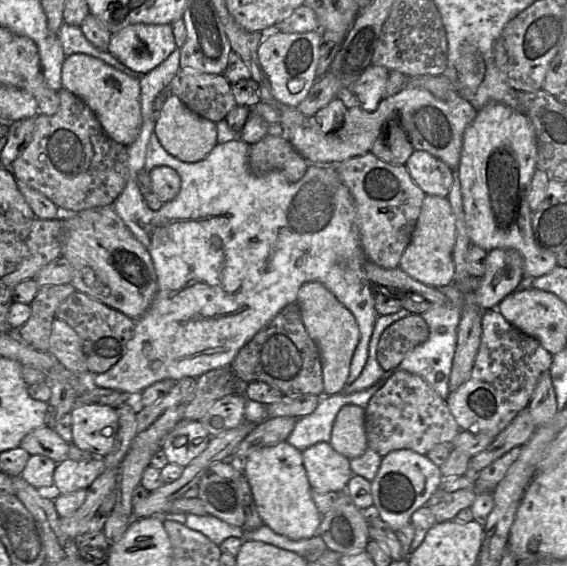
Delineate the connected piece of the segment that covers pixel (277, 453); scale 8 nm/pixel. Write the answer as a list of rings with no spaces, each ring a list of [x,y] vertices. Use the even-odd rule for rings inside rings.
[[[287,441],[261,448],[241,463],[263,523],[278,534],[298,540],[318,534],[322,514],[311,494],[311,486],[303,465],[302,452]]]

